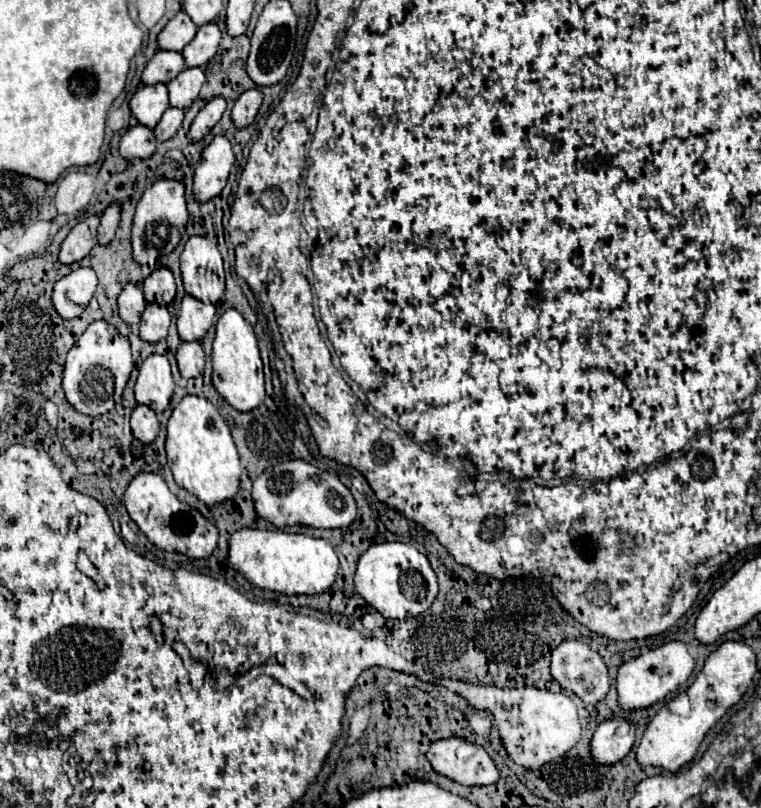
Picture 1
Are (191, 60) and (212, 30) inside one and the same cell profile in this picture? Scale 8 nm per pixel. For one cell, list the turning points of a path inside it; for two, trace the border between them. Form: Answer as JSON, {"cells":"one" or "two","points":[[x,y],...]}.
{"cells":"one","points":[[198,59]]}

